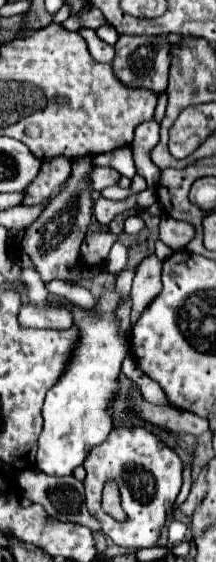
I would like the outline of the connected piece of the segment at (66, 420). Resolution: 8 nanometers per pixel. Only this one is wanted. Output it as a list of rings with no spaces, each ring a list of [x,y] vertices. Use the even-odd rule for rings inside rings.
[[[21,268],[21,284],[27,290],[29,304],[33,304],[33,306],[37,306],[41,310],[49,308],[51,304],[55,304],[55,308],[67,308],[71,312],[71,316],[73,316],[73,326],[77,326],[77,330],[79,330],[77,344],[71,350],[67,368],[59,376],[57,384],[45,396],[45,404],[43,404],[45,426],[43,426],[43,432],[39,436],[39,450],[37,450],[37,464],[35,464],[45,474],[69,476],[73,472],[73,468],[83,464],[85,456],[89,454],[89,448],[101,444],[109,436],[109,432],[113,430],[113,414],[109,412],[109,408],[111,408],[113,398],[117,396],[117,390],[119,390],[117,378],[121,374],[121,362],[123,362],[123,358],[125,358],[125,354],[129,350],[127,338],[119,332],[119,316],[117,316],[117,308],[123,302],[123,296],[113,286],[113,288],[103,290],[99,294],[97,304],[95,304],[93,310],[85,310],[85,308],[75,306],[71,302],[55,302],[55,300],[51,300],[49,298],[49,290],[43,286],[43,282],[39,280],[39,276],[35,274],[33,268]]]

